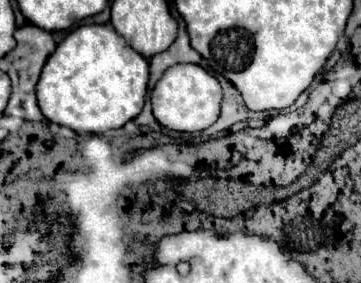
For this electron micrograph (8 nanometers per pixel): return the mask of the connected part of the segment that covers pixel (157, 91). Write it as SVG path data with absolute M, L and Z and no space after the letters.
M175 64L175 68L169 68L163 78L157 82L157 86L151 92L151 104L153 104L153 116L157 122L169 130L177 132L199 132L215 124L221 110L223 92L221 84L205 72L197 64Z

